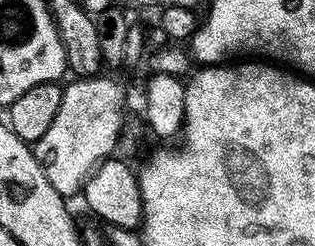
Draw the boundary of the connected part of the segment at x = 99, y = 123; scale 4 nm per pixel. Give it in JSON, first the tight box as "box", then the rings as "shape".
{"box":[33,74,125,198],"shape":[[[100,74],[98,76],[88,76],[86,78],[72,79],[72,84],[69,83],[64,87],[63,97],[61,98],[61,110],[57,110],[57,118],[53,118],[53,126],[49,126],[49,130],[45,130],[45,134],[41,134],[41,138],[33,145],[33,151],[39,160],[39,164],[45,170],[45,178],[49,178],[49,182],[53,186],[53,190],[57,190],[65,198],[71,198],[71,195],[78,193],[86,184],[88,178],[90,178],[92,172],[108,159],[116,151],[119,143],[119,137],[124,131],[125,125],[123,125],[123,88],[115,80],[110,80],[106,74]]]}

